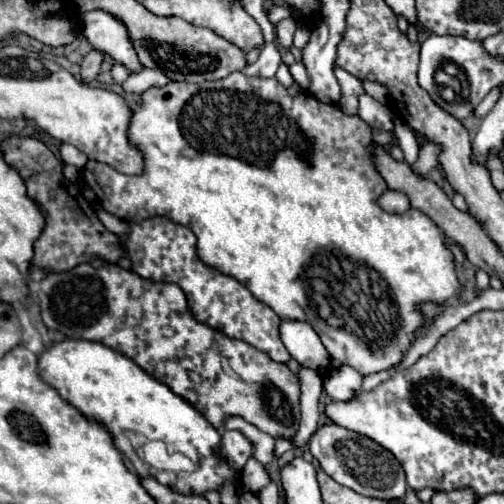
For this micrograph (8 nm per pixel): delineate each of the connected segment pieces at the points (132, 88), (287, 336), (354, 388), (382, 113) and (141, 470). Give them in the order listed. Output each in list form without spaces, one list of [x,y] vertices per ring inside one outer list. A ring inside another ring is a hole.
[[[144,68],[142,72],[130,76],[122,86],[126,92],[146,92],[152,86],[166,86],[170,78],[166,74],[160,74],[160,70],[148,70]]]
[[[282,320],[280,338],[294,360],[310,370],[330,370],[332,358],[308,322]]]
[[[340,366],[326,374],[322,388],[332,400],[352,400],[360,392],[360,386],[362,376],[350,366]]]
[[[362,94],[360,96],[360,110],[358,110],[358,116],[368,122],[370,126],[376,126],[384,132],[390,132],[392,134],[392,144],[398,144],[396,142],[396,136],[394,136],[394,130],[392,130],[392,112],[386,104],[374,100],[372,96],[368,94]]]
[[[64,340],[64,342],[56,342],[52,344],[40,358],[38,358],[38,370],[40,370],[40,376],[46,384],[50,384],[52,388],[58,390],[58,394],[68,400],[70,404],[74,404],[86,418],[92,418],[92,420],[98,420],[102,422],[108,432],[114,436],[114,442],[116,446],[122,450],[124,458],[128,460],[128,464],[132,464],[132,468],[142,476],[142,478],[156,478],[160,484],[166,484],[170,486],[174,492],[178,494],[206,494],[210,490],[222,490],[224,482],[228,480],[236,480],[236,472],[228,466],[228,462],[224,462],[220,456],[218,456],[218,450],[222,446],[222,434],[184,398],[180,398],[178,394],[174,394],[168,386],[164,386],[162,382],[156,382],[156,378],[152,378],[148,372],[140,370],[140,366],[136,366],[136,362],[132,362],[132,358],[104,346],[104,344],[98,344],[98,342],[88,342],[88,340]],[[124,432],[136,432],[136,434],[142,434],[144,438],[148,440],[162,440],[166,442],[168,446],[172,446],[174,450],[182,452],[184,456],[188,456],[192,462],[200,464],[200,470],[192,472],[192,474],[186,474],[186,472],[164,472],[164,470],[156,470],[152,466],[148,466],[130,446],[128,438]]]

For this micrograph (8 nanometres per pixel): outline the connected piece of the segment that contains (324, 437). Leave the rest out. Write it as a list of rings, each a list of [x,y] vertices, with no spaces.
[[[326,424],[312,434],[308,446],[312,456],[320,462],[322,470],[330,478],[346,488],[352,488],[358,494],[386,500],[402,498],[406,494],[406,476],[400,462],[392,456],[392,452],[388,452],[384,446],[368,436],[356,434],[336,424]]]

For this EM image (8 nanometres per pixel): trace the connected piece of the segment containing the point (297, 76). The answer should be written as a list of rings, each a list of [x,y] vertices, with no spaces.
[[[294,62],[292,66],[288,66],[290,68],[290,74],[292,74],[292,78],[294,78],[294,82],[296,84],[300,84],[304,90],[308,88],[308,84],[310,84],[310,80],[308,80],[308,76],[306,76],[306,70],[304,70],[304,66],[302,66],[302,62]]]

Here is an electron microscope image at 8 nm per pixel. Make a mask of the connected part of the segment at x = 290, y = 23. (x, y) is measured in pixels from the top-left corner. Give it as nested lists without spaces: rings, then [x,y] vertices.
[[[282,20],[276,24],[276,42],[282,48],[290,48],[292,46],[292,36],[294,36],[296,24],[294,20]]]

